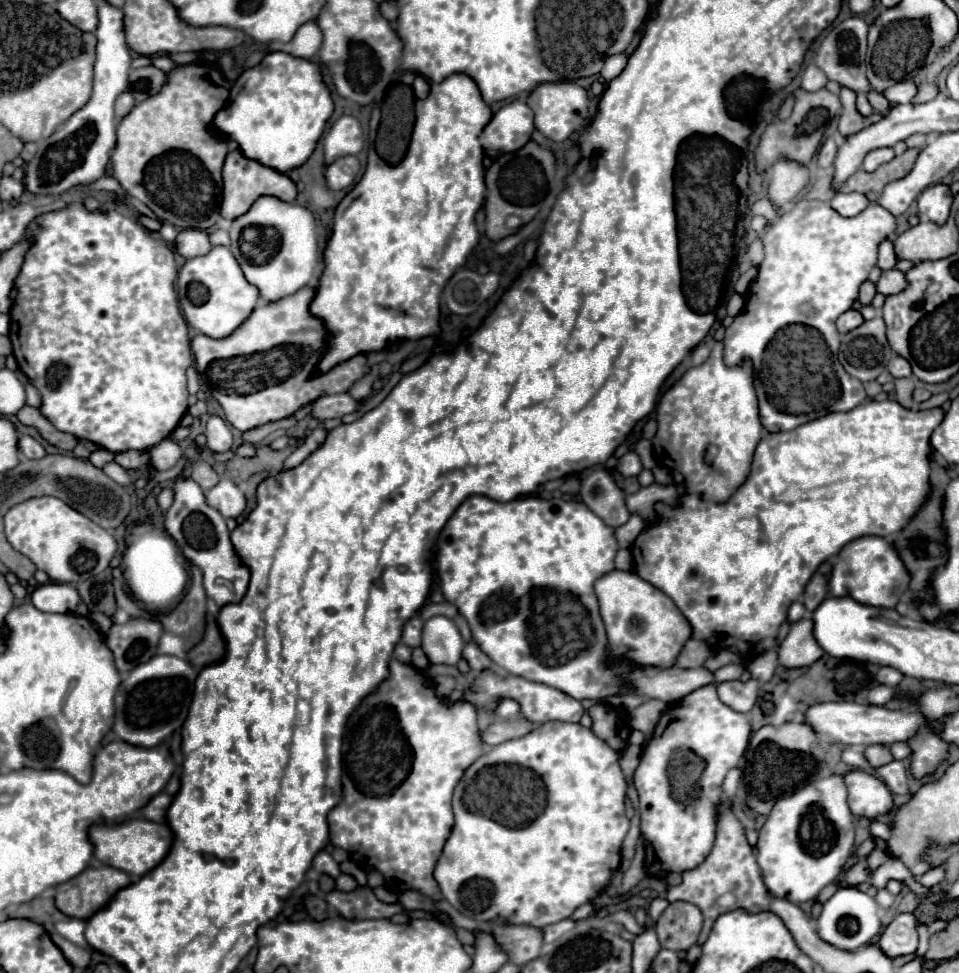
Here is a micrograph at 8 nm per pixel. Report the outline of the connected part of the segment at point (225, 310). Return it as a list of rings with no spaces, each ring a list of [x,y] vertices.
[[[213,246],[205,256],[189,258],[179,270],[177,294],[187,324],[211,338],[229,336],[253,312],[259,298],[257,288],[247,284],[235,256],[225,246]]]

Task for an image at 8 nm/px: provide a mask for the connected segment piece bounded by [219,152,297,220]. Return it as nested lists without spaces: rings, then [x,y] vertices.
[[[231,152],[223,166],[223,202],[221,202],[221,216],[227,220],[235,220],[243,216],[257,198],[261,196],[275,196],[283,202],[293,202],[297,198],[297,188],[287,174],[275,172],[255,160],[245,158],[241,152]]]

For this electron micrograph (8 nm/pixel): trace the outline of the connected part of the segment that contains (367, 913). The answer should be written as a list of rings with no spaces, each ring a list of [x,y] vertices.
[[[355,888],[351,894],[333,890],[327,894],[327,902],[345,918],[345,920],[379,920],[391,918],[403,910],[401,904],[385,904],[375,898],[371,888]]]

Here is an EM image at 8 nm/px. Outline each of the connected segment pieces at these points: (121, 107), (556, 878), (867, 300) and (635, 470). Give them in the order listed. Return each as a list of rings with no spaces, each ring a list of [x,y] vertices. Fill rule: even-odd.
[[[123,92],[123,94],[115,100],[115,116],[117,116],[117,120],[121,120],[133,106],[135,106],[135,98],[131,96],[131,92]]]
[[[545,722],[537,726],[533,732],[525,734],[523,738],[507,740],[503,744],[497,744],[489,748],[481,758],[477,758],[459,780],[455,792],[453,792],[453,812],[455,812],[455,826],[451,830],[451,836],[447,838],[443,852],[435,864],[433,878],[439,884],[439,890],[443,898],[463,916],[473,918],[477,922],[505,922],[509,926],[535,926],[543,928],[547,924],[555,924],[563,918],[569,918],[581,904],[591,902],[595,896],[603,892],[603,888],[609,884],[615,870],[619,870],[621,864],[621,844],[629,830],[629,818],[625,816],[625,792],[627,784],[623,778],[623,772],[619,768],[619,752],[615,752],[607,742],[597,738],[589,728],[583,728],[581,724],[569,724],[569,722]]]
[[[867,280],[867,282],[863,282],[863,286],[861,286],[861,290],[859,290],[859,302],[861,302],[863,306],[869,306],[875,294],[877,294],[877,288]]]
[[[627,452],[625,456],[619,458],[619,464],[617,464],[617,472],[623,474],[623,476],[637,476],[641,472],[641,460],[635,452]]]

